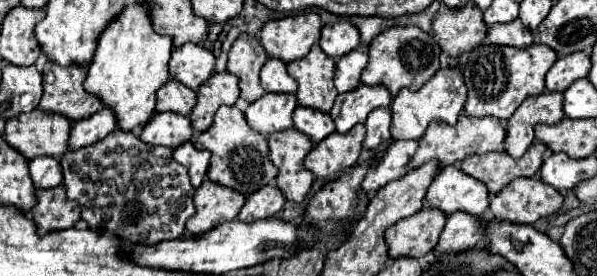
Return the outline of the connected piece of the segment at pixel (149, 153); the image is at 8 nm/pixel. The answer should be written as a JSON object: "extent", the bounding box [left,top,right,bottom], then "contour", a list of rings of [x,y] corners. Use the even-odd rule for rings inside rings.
{"extent":[61,130,195,244],"contour":[[[115,130],[95,146],[61,156],[67,198],[81,206],[81,218],[93,230],[111,230],[135,244],[175,240],[183,234],[185,222],[195,214],[195,190],[185,166],[179,166],[171,154],[163,146],[147,146],[133,132]]]}

